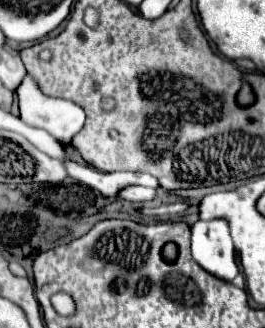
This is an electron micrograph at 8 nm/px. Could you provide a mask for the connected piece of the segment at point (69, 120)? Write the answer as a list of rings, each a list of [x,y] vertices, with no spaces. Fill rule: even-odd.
[[[29,75],[19,85],[17,99],[21,119],[31,127],[45,129],[63,145],[67,145],[85,123],[85,113],[79,105],[43,95]]]

